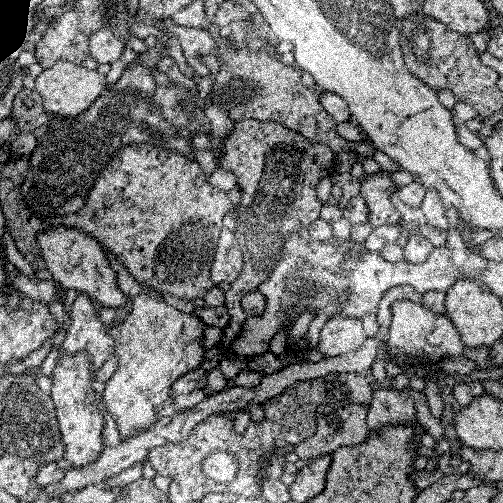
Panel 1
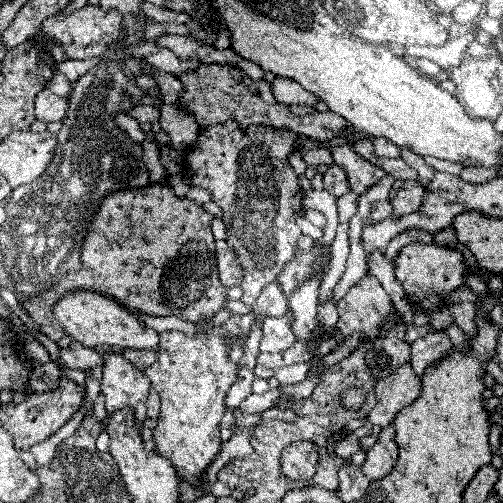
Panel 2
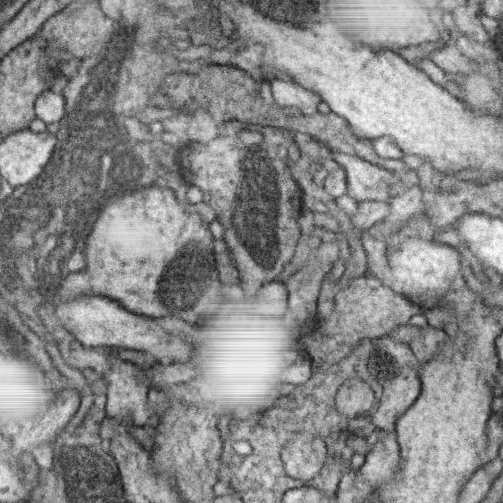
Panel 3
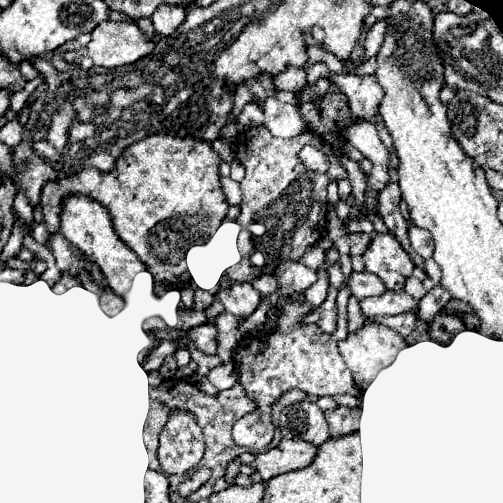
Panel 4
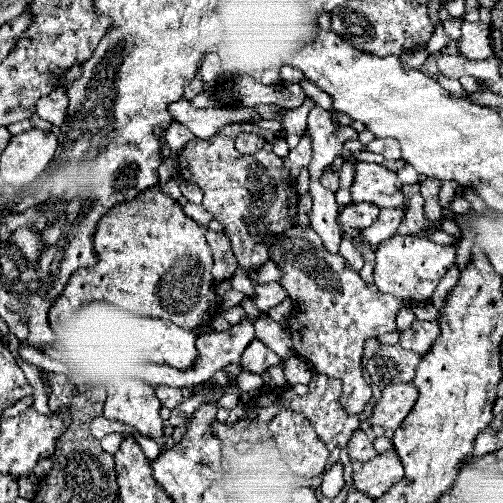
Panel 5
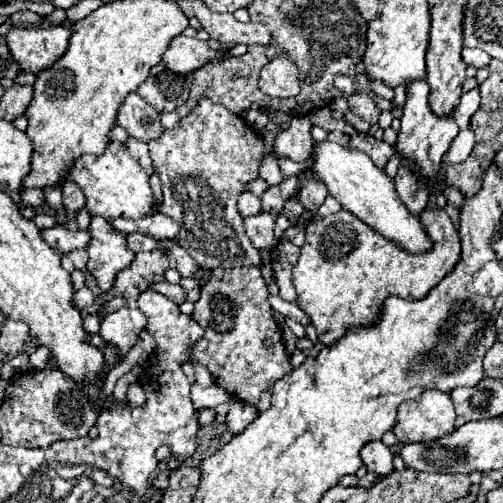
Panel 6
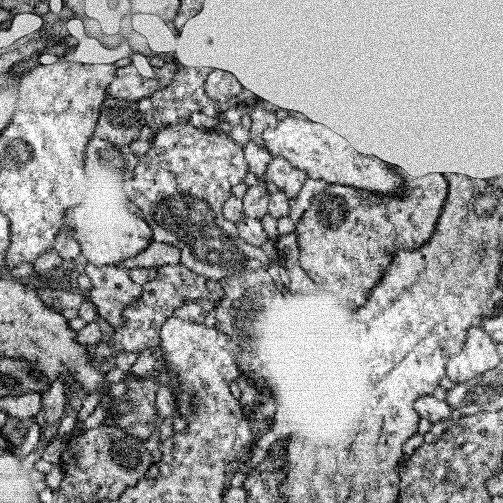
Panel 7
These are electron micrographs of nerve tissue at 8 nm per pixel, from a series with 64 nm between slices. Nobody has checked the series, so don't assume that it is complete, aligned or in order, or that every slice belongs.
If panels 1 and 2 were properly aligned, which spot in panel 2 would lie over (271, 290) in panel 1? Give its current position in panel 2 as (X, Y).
(282, 282)

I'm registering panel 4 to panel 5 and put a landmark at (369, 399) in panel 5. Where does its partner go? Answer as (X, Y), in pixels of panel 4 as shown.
(265, 440)

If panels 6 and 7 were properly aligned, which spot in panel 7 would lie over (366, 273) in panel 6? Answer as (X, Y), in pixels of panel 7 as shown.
(367, 236)

